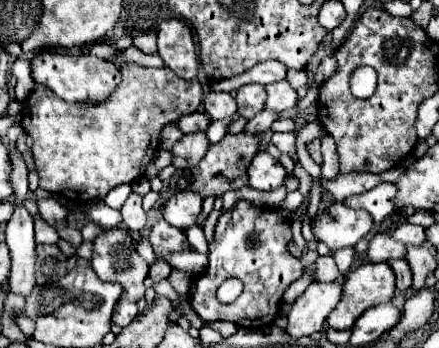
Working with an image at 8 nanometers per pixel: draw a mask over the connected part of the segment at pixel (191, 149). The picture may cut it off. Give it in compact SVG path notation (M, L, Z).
M192 133L192 135L184 135L180 141L174 143L172 147L172 165L178 169L186 169L186 167L194 167L196 163L200 163L200 159L206 155L208 151L208 139L204 133Z

